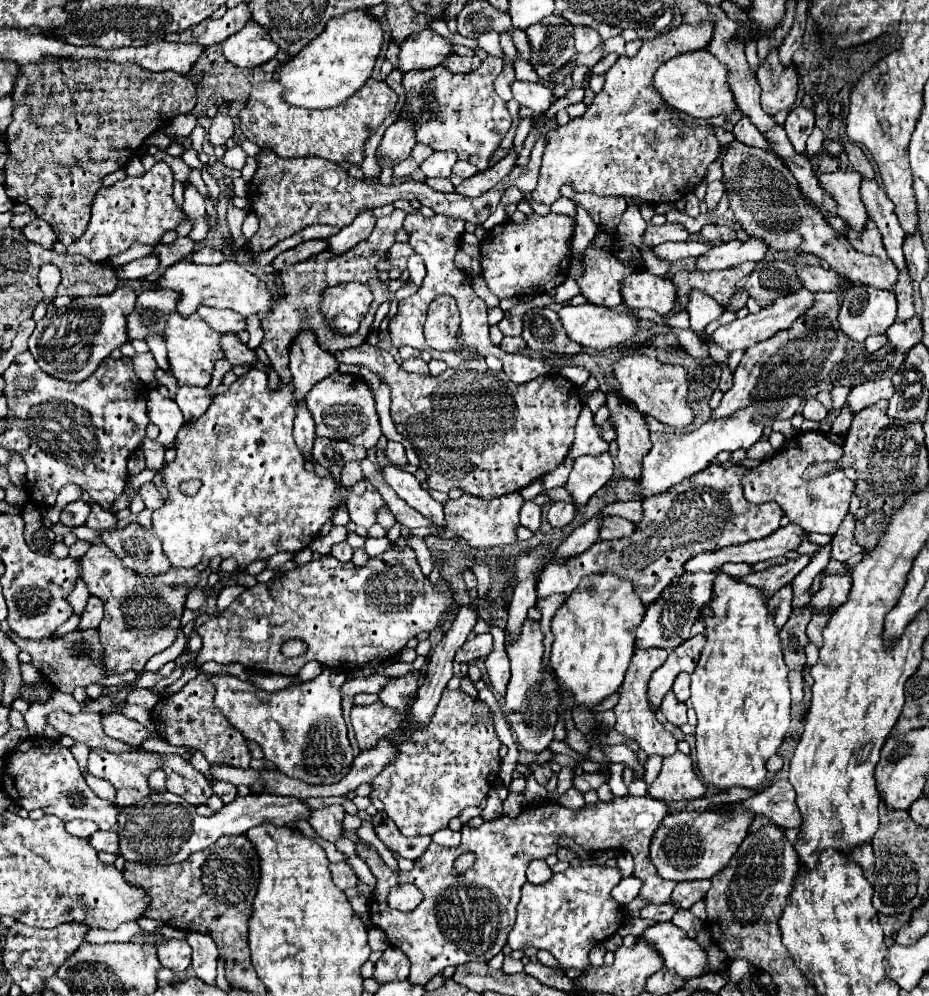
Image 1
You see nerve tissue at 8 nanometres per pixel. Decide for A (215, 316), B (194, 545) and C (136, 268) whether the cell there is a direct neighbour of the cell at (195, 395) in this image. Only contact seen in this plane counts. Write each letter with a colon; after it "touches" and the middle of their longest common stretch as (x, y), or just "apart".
A: apart
B: touches (202, 414)
C: apart

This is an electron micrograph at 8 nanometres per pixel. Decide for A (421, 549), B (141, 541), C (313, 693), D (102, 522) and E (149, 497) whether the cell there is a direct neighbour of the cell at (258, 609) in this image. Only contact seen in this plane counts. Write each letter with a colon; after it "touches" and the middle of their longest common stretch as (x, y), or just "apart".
A: touches (417, 561)
B: apart
C: touches (336, 669)
D: apart
E: apart

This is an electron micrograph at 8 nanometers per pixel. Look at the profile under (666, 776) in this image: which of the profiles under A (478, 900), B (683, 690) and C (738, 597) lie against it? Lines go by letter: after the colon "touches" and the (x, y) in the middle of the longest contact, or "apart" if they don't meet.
A: touches (657, 799)
B: apart
C: touches (699, 775)

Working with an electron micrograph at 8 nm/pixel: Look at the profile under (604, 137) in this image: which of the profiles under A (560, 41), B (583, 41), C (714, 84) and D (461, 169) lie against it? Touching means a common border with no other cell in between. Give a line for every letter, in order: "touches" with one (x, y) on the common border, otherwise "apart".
A: apart
B: apart
C: touches (666, 62)
D: apart

